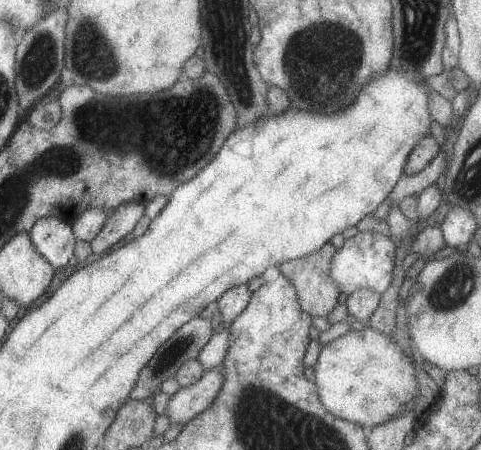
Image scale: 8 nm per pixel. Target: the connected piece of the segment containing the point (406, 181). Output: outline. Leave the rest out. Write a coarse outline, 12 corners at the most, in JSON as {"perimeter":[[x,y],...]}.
{"perimeter":[[445,151],[419,173],[403,174],[390,195],[372,213],[386,219],[408,196],[436,184],[448,168]]}

